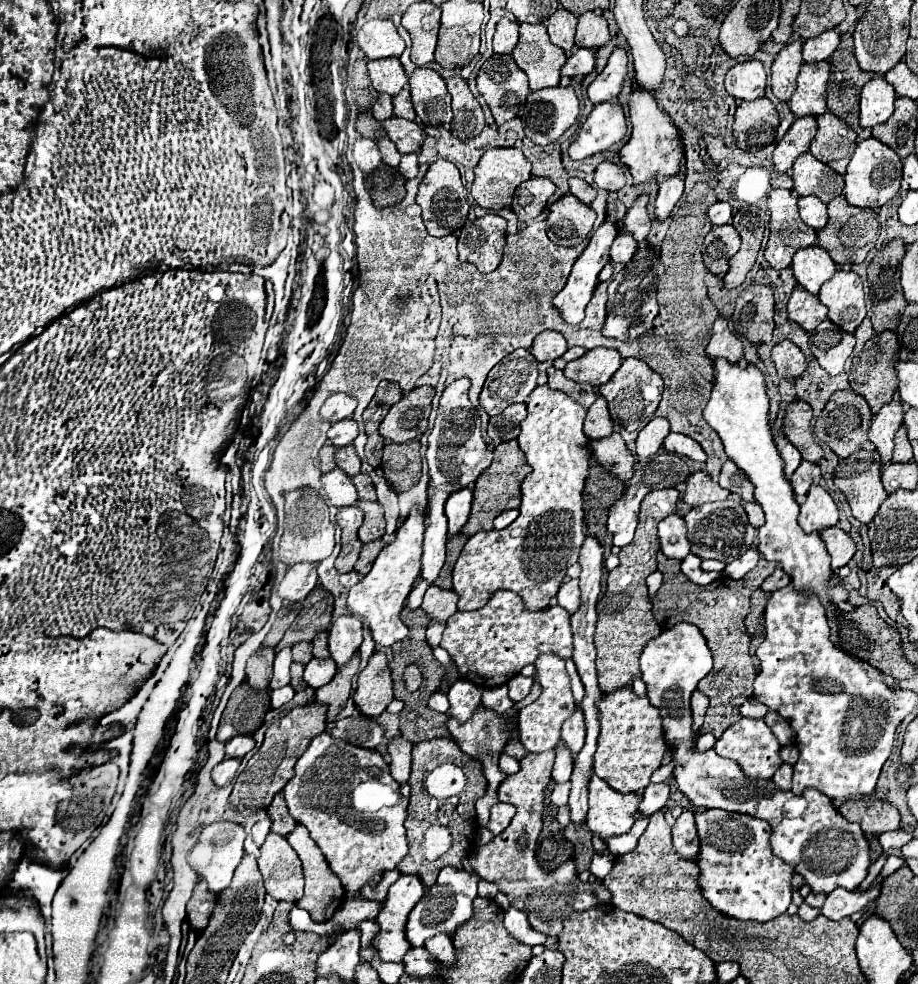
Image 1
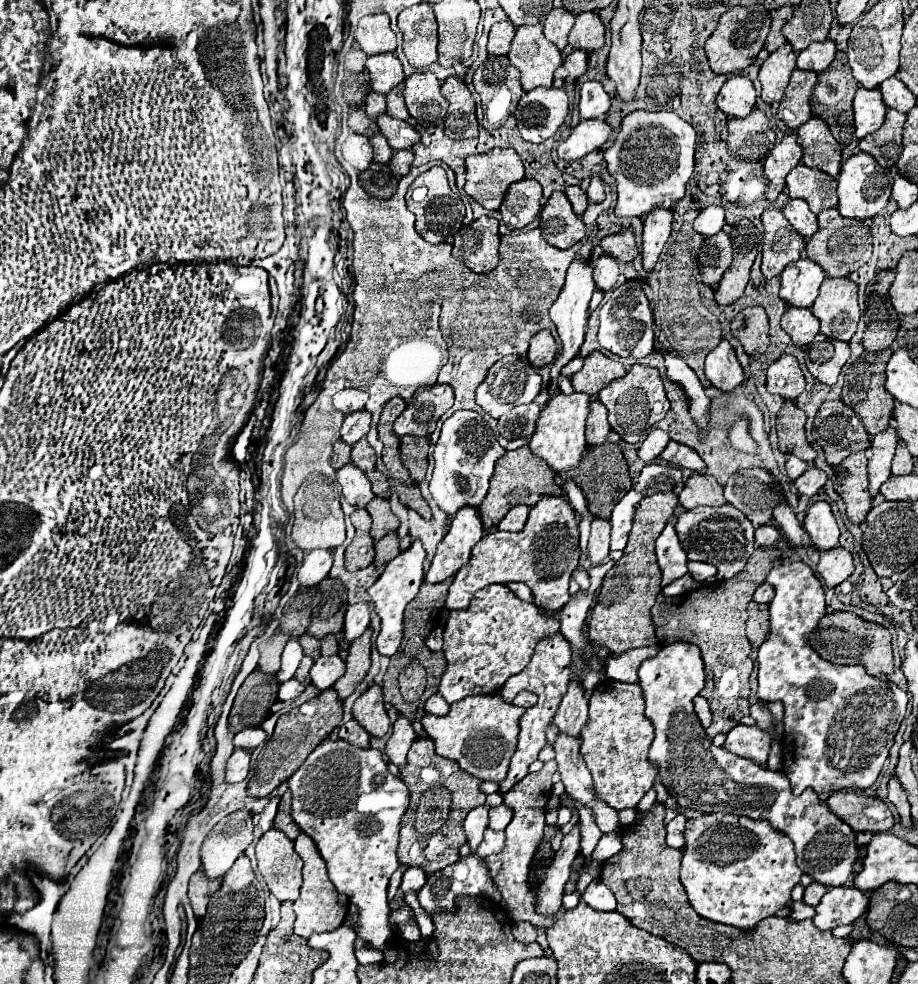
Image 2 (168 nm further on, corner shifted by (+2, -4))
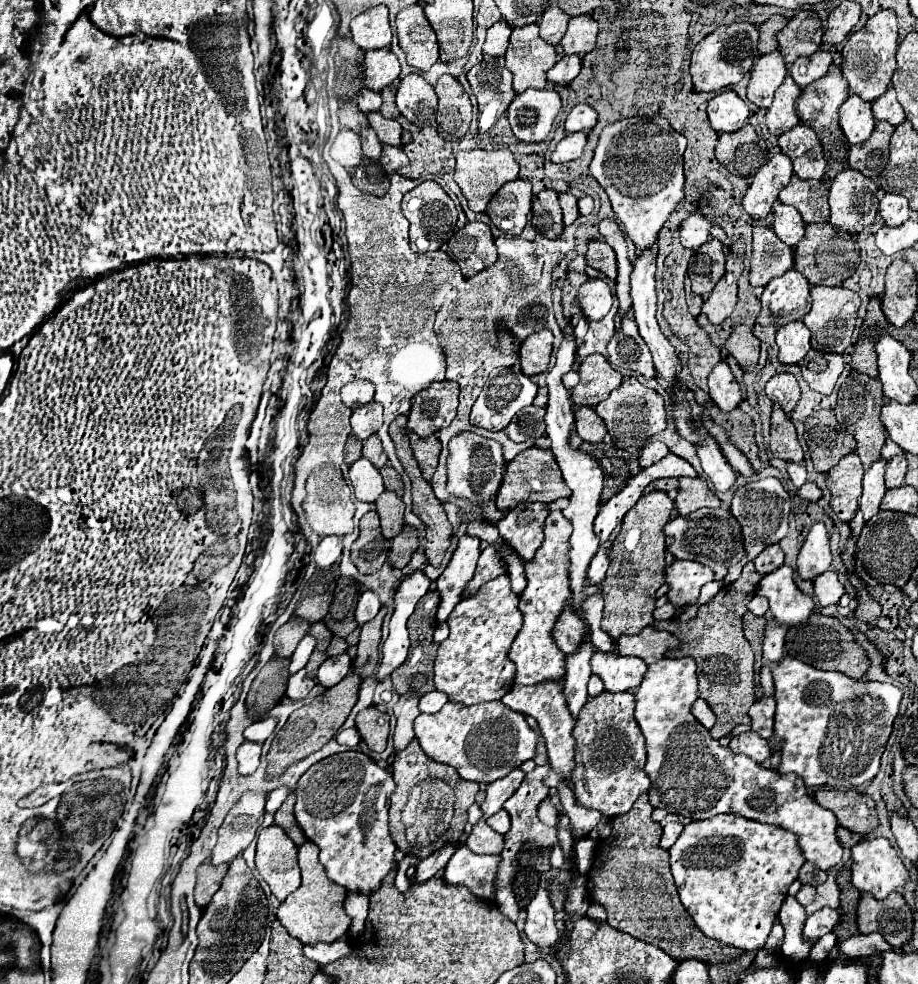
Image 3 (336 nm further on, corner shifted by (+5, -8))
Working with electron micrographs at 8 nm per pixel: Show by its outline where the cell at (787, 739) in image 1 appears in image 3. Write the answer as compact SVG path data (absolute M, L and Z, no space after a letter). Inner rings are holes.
M767 666L761 668L761 680L759 680L759 682L761 682L761 688L763 688L763 696L765 696L765 698L773 696L773 678L771 678Z

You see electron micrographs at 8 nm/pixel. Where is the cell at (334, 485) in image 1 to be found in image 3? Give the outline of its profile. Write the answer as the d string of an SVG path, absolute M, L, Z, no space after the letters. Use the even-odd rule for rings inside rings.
M359 458L355 464L351 464L347 480L353 486L353 494L359 502L375 502L385 490L379 470L365 458Z

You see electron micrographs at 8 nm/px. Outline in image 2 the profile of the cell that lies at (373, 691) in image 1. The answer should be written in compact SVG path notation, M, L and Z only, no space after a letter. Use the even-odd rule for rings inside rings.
M374 684L372 688L368 688L356 702L352 708L354 720L374 738L382 738L388 728L390 728L390 720L384 708L384 698L382 698L382 688L378 684Z

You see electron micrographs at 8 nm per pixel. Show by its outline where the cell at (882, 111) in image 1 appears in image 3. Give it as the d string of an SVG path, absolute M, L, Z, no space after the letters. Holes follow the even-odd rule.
M851 94L845 100L845 104L839 108L839 118L841 118L839 120L841 128L851 144L865 142L871 136L875 126L871 102L865 102L855 94Z

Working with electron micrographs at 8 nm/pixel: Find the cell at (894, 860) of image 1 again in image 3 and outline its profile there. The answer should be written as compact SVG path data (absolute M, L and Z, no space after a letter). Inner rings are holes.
M821 908L817 912L813 912L803 928L803 936L807 938L821 938L823 934L831 932L841 920L841 912L837 908Z

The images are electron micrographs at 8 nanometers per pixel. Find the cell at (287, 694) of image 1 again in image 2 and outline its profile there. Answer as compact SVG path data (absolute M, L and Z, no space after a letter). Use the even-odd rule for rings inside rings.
M292 678L292 680L284 682L284 684L280 684L278 698L284 700L284 702L286 702L286 700L294 700L294 698L298 698L302 692L304 692L304 684L298 682L296 678Z

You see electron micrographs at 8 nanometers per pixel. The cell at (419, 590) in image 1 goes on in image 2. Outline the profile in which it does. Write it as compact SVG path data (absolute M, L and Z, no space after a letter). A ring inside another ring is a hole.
M466 506L452 518L448 534L438 544L432 558L432 568L426 574L426 582L444 582L454 576L462 566L470 562L472 548L484 536L482 520L476 510Z

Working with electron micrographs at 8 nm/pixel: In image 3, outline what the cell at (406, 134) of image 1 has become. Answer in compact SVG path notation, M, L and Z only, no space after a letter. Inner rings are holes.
M369 112L367 120L371 124L371 128L377 132L379 140L387 146L401 146L401 134L403 128L397 120L387 120L383 118L379 112Z

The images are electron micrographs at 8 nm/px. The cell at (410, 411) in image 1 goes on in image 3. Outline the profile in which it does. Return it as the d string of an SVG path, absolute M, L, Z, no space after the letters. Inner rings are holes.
M433 382L429 388L417 392L411 398L411 410L407 416L407 432L415 432L417 436L431 436L437 434L441 428L447 428L451 424L451 420L455 418L455 410L457 410L457 396L459 396L459 384L457 382Z

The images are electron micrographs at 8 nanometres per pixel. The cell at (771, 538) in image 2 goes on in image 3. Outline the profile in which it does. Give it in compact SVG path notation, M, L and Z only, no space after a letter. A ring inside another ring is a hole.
M773 544L773 546L765 546L765 550L753 560L755 564L755 570L759 574L769 574L773 570L777 570L781 564L783 564L783 550L779 544Z

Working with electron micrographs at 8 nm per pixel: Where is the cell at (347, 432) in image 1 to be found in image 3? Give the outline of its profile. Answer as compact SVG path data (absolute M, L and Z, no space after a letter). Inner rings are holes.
M365 404L355 408L351 414L351 434L365 442L371 434L375 434L383 424L383 408L379 404Z

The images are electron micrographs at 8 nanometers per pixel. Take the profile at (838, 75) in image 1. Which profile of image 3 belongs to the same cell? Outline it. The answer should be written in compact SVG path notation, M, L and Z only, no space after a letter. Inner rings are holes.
M831 66L829 72L823 78L805 86L801 96L797 98L797 114L799 114L801 122L811 126L817 132L817 136L823 144L823 152L825 152L825 158L827 158L827 172L823 176L825 182L831 182L847 166L849 142L847 142L847 138L841 130L841 124L839 124L839 108L847 98L849 98L849 86L847 86L839 66Z

